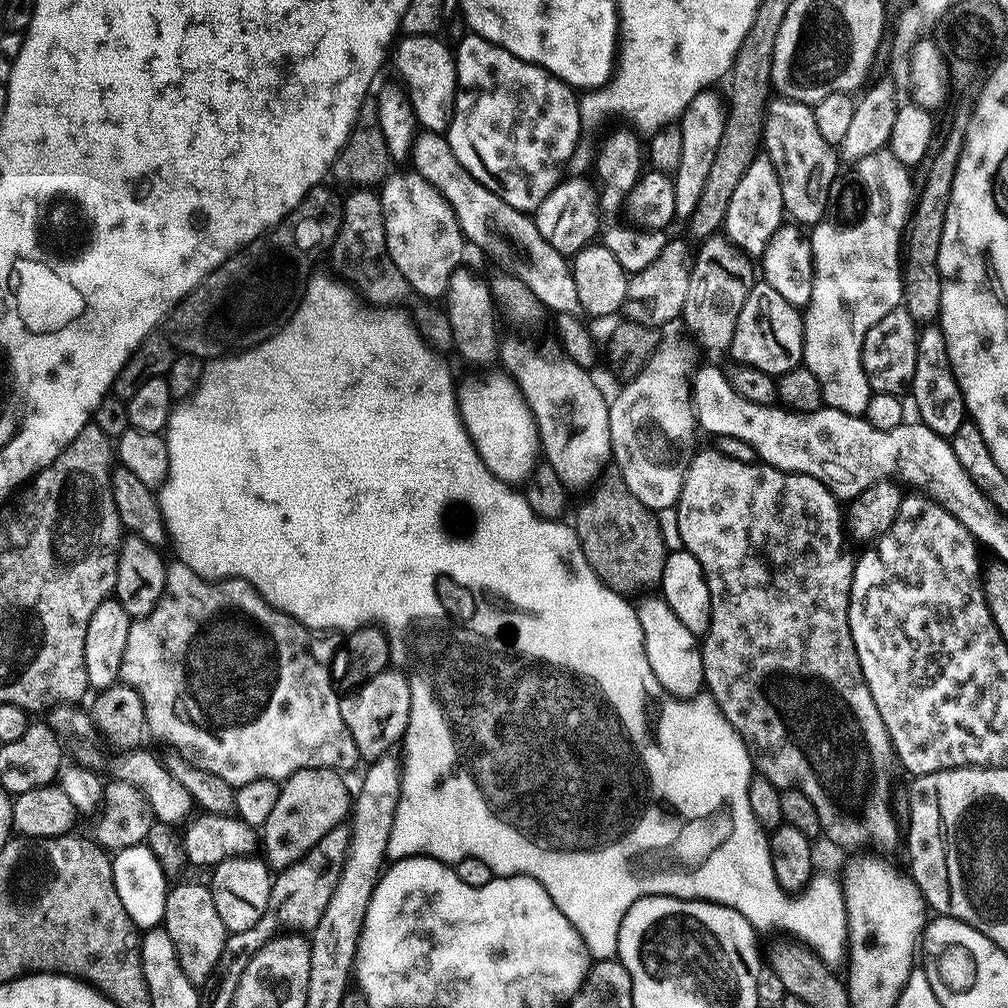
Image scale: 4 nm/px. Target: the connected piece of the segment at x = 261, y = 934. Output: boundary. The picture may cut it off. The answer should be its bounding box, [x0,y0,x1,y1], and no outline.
[224,843,336,972]

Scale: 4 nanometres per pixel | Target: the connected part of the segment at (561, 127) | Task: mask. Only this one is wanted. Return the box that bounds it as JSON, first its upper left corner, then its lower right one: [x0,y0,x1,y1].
[446,35,580,213]

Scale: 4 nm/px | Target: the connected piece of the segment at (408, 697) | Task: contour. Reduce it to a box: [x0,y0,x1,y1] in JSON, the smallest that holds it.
[341,670,412,762]

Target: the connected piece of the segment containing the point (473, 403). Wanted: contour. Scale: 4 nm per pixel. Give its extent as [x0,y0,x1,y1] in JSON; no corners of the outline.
[459,375,541,486]

